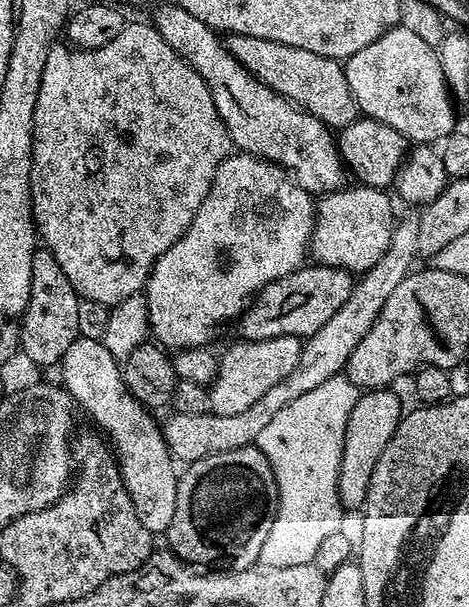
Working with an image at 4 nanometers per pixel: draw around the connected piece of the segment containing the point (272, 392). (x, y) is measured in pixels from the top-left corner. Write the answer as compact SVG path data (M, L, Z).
M412 215L403 222L396 224L391 230L389 247L381 259L366 273L362 274L355 281L353 291L345 303L341 303L341 308L337 310L337 315L321 327L312 337L306 338L302 342L303 350L297 359L297 367L281 379L274 387L269 387L257 403L252 403L245 411L240 411L238 415L217 415L213 412L205 413L176 413L170 414L171 418L167 422L163 421L161 428L164 439L167 441L168 450L174 460L181 463L190 463L197 459L205 459L209 455L217 455L221 451L233 451L246 445L253 445L258 442L261 431L285 407L285 403L293 403L300 395L306 395L313 391L313 387L321 387L325 379L333 379L340 376L346 370L349 355L353 355L353 347L365 339L369 327L377 319L381 307L385 307L385 299L393 295L393 290L401 279L405 279L408 273L412 272L416 264L415 257L419 253L419 219Z

